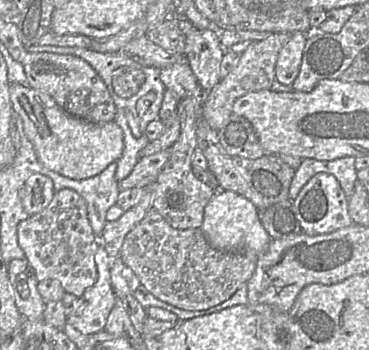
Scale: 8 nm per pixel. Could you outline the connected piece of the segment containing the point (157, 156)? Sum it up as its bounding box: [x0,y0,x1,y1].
[118,148,170,191]

